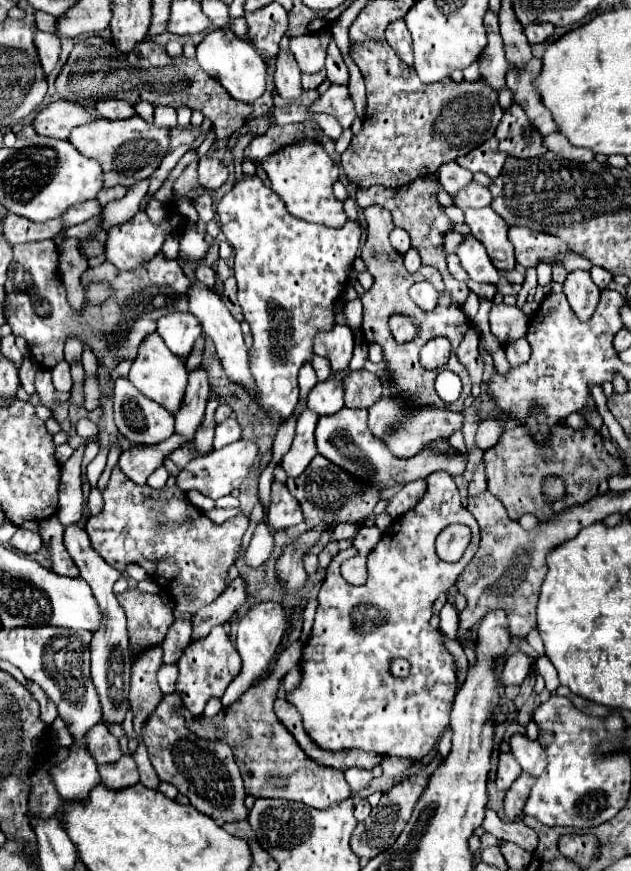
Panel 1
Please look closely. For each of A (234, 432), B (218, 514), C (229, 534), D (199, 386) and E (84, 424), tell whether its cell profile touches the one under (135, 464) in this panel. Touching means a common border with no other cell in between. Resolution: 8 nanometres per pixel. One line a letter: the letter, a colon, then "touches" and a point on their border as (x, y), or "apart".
A: apart
B: apart
C: touches (129, 477)
D: touches (181, 437)
E: apart

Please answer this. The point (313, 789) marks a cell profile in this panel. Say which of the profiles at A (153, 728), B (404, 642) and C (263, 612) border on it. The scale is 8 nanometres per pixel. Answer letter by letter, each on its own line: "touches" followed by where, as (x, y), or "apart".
A: touches (224, 744)
B: touches (301, 655)
C: touches (245, 691)

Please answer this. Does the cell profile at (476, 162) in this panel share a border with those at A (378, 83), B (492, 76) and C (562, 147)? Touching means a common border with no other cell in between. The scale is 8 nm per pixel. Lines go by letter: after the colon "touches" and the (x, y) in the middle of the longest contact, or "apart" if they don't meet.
A: touches (474, 149)
B: apart
C: apart

